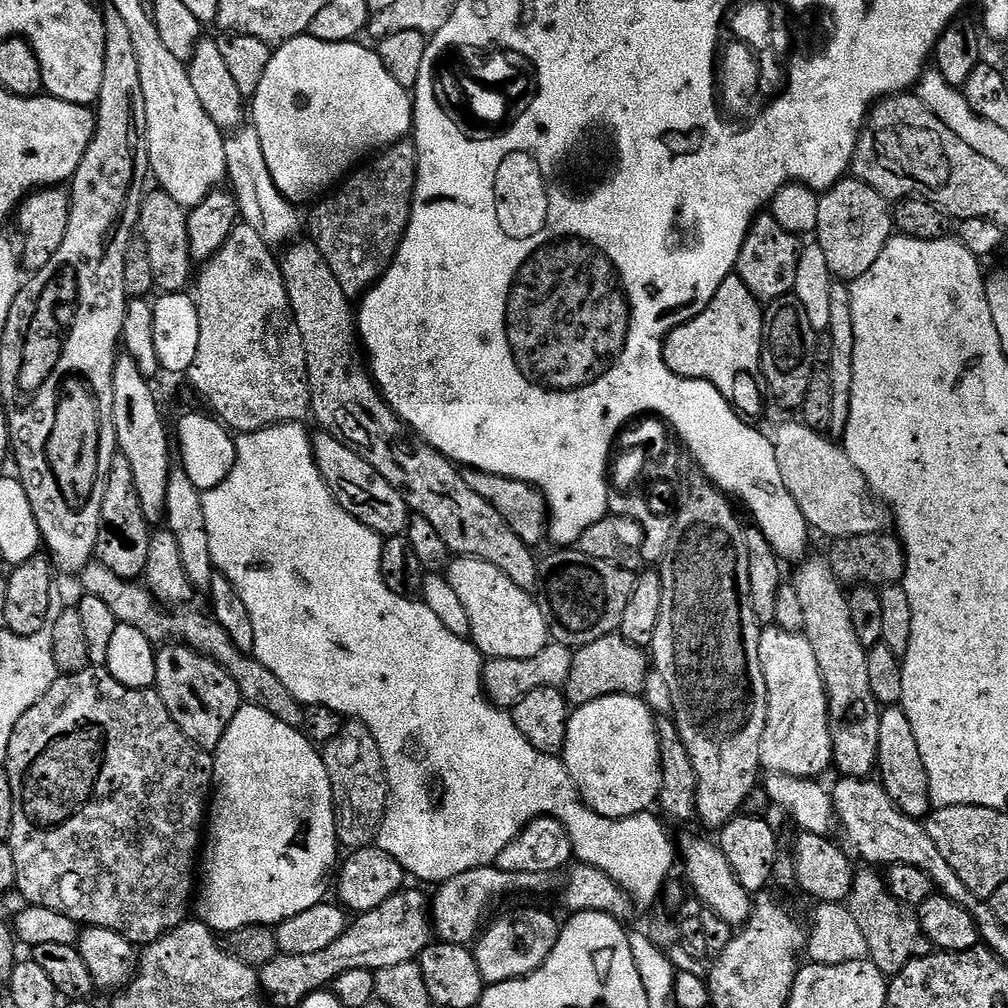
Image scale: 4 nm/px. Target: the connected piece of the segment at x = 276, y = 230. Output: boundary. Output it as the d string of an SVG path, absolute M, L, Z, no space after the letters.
M255 127L237 128L225 139L224 149L228 167L226 178L237 200L239 219L258 230L258 234L262 234L269 246L284 246L295 241L301 235L300 216L296 213L297 205L285 198L278 186L274 186L274 178L270 178L270 166L266 166L266 157L262 155L262 142Z

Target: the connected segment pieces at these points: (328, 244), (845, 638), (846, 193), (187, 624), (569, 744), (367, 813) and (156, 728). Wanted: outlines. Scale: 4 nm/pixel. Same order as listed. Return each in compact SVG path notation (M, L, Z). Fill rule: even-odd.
M408 138L399 140L397 144L383 149L372 162L369 168L357 167L335 191L325 195L315 205L317 208L312 212L311 239L326 258L330 270L334 270L334 278L338 278L342 290L350 298L363 297L364 293L383 276L384 271L396 257L396 251L404 240L406 226L412 217L412 195L416 189L416 171L418 170L415 143Z
M823 555L811 556L803 561L805 564L797 570L796 577L791 577L790 583L794 590L798 590L798 603L806 618L802 634L814 649L824 689L828 692L828 721L835 771L840 771L841 777L853 776L862 780L877 771L878 722L882 705L875 700L874 693L870 690L867 665L869 649L858 642L858 634L850 622L850 606L845 587Z
M844 177L820 196L814 240L837 281L851 282L866 274L891 240L894 229L894 214L888 198L856 177Z
M99 562L86 565L78 573L78 580L87 595L100 599L113 612L116 621L134 626L134 630L146 634L153 646L167 646L175 642L192 648L198 654L218 662L218 666L222 666L222 670L226 670L226 674L238 682L238 690L247 703L266 710L266 714L274 714L278 722L286 722L286 726L291 728L303 725L304 708L296 701L294 694L290 694L290 690L286 690L286 686L282 686L277 676L270 674L270 670L266 670L266 666L262 666L255 655L238 650L230 634L226 634L226 630L222 630L220 623L207 611L199 612L196 606L180 606L173 610L154 599L143 583L118 578L114 570L106 570L106 566Z
M607 696L579 705L568 718L562 759L580 792L580 799L606 818L621 820L636 816L639 812L649 811L659 801L660 751L656 716L640 696Z
M359 722L345 723L344 729L330 743L323 745L322 755L326 774L332 787L332 805L336 808L336 839L341 849L355 850L369 847L375 841L378 830L384 821L388 805L388 776L384 772L382 754L378 750L378 742L374 742L374 734Z
M89 666L73 676L60 676L54 686L50 686L50 690L46 690L46 694L42 694L42 698L18 718L18 726L14 726L14 734L10 734L6 767L14 790L14 822L6 842L18 869L15 891L21 892L28 904L46 906L58 914L66 914L66 918L75 920L80 926L114 930L133 946L153 944L189 919L194 904L194 881L198 876L198 853L202 848L206 813L214 791L214 756L182 734L155 690L122 686L100 666Z

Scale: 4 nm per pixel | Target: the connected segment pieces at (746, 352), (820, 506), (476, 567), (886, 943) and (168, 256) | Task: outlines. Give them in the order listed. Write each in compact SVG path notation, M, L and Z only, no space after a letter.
M730 275L726 278L726 282L722 282L722 286L718 286L714 298L710 298L710 306L706 306L702 314L680 324L665 336L664 361L671 372L682 378L710 382L710 386L714 386L714 390L718 390L722 398L726 398L741 416L745 418L760 416L764 412L764 400L766 401L760 377L763 325L764 308L761 301L757 300L754 294L750 294L750 289L746 287L746 282L742 282L740 276Z
M803 422L784 424L777 430L772 445L778 458L778 470L786 490L798 502L809 529L831 538L883 533L889 527L890 512L883 500L869 488L862 470L850 462L843 447L824 432L816 432Z
M456 556L446 569L446 579L454 586L462 607L466 610L466 618L470 620L470 639L480 655L497 660L498 658L534 658L550 642L546 618L542 618L542 610L536 604L535 595L527 588L514 586L498 566L490 566L490 562L482 562L473 556Z
M864 866L864 869L860 868L855 873L846 907L850 914L854 914L854 922L858 922L863 936L866 937L867 959L872 960L884 976L891 978L899 974L911 960L931 956L934 949L926 934L922 934L922 926L915 911L907 904L898 902L898 898L894 898L889 890L885 877L876 872L879 871Z
M162 190L149 191L140 203L140 222L138 232L147 253L150 254L150 268L153 270L156 288L164 294L181 292L186 284L191 283L194 268L192 255L189 253L189 209L183 208L170 194Z

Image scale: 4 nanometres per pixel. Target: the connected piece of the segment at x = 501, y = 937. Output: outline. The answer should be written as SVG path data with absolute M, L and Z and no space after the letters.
M524 908L521 912L502 917L497 924L490 924L474 944L478 970L488 986L507 980L523 980L531 972L539 970L560 937L561 925L558 920L556 924L555 918L540 908Z

